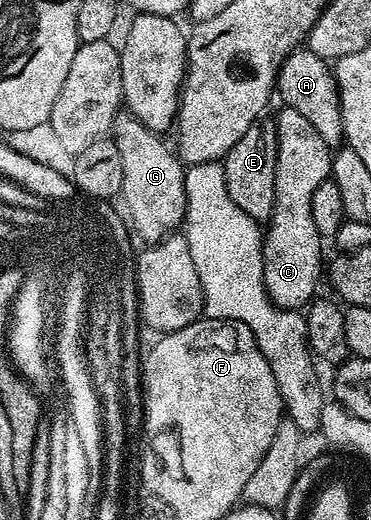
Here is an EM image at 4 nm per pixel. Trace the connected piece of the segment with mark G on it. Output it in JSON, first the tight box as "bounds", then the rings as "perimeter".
{"bounds":[111,110,186,243],"perimeter":[[[120,110],[111,128],[121,158],[120,200],[128,208],[131,229],[147,243],[159,243],[185,221],[186,177],[181,159],[162,142],[159,133],[144,127],[130,112]]]}

